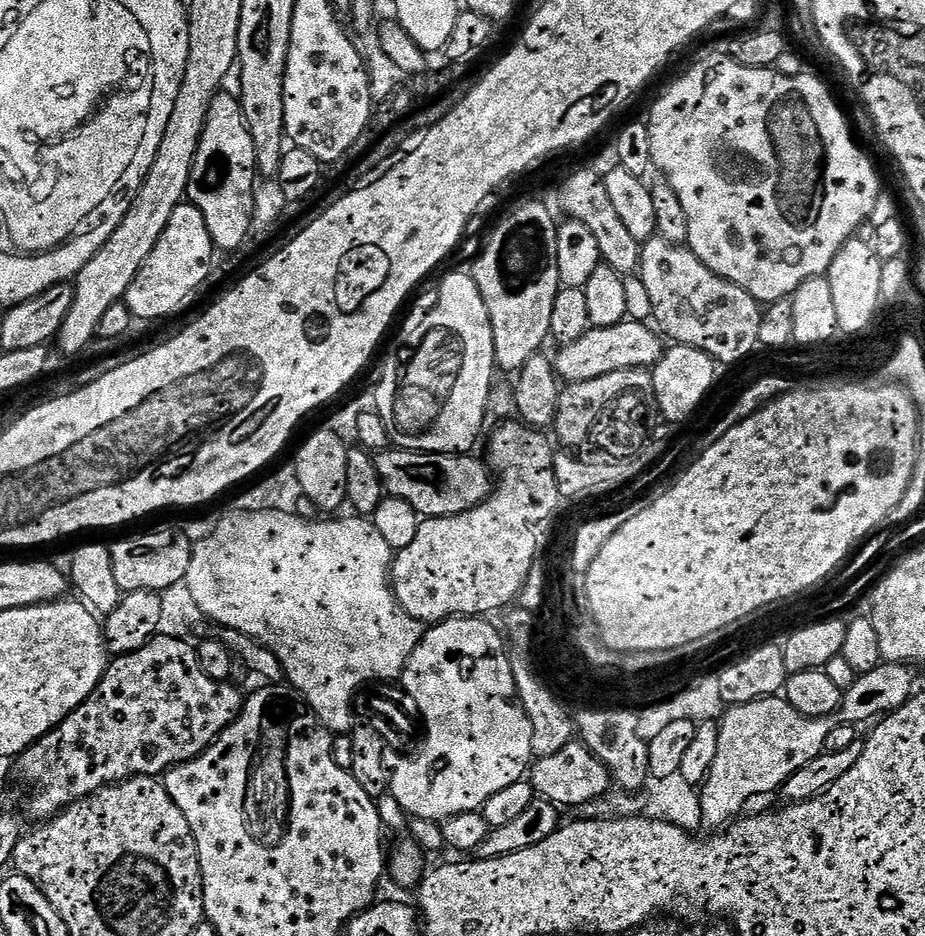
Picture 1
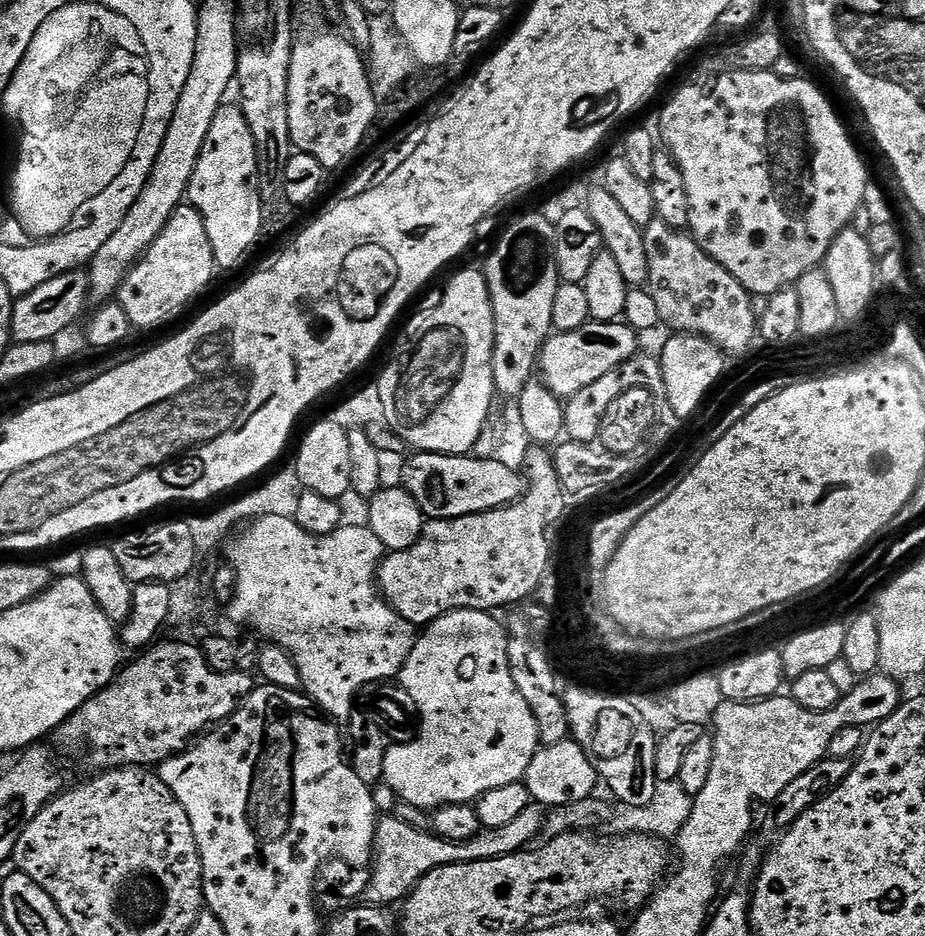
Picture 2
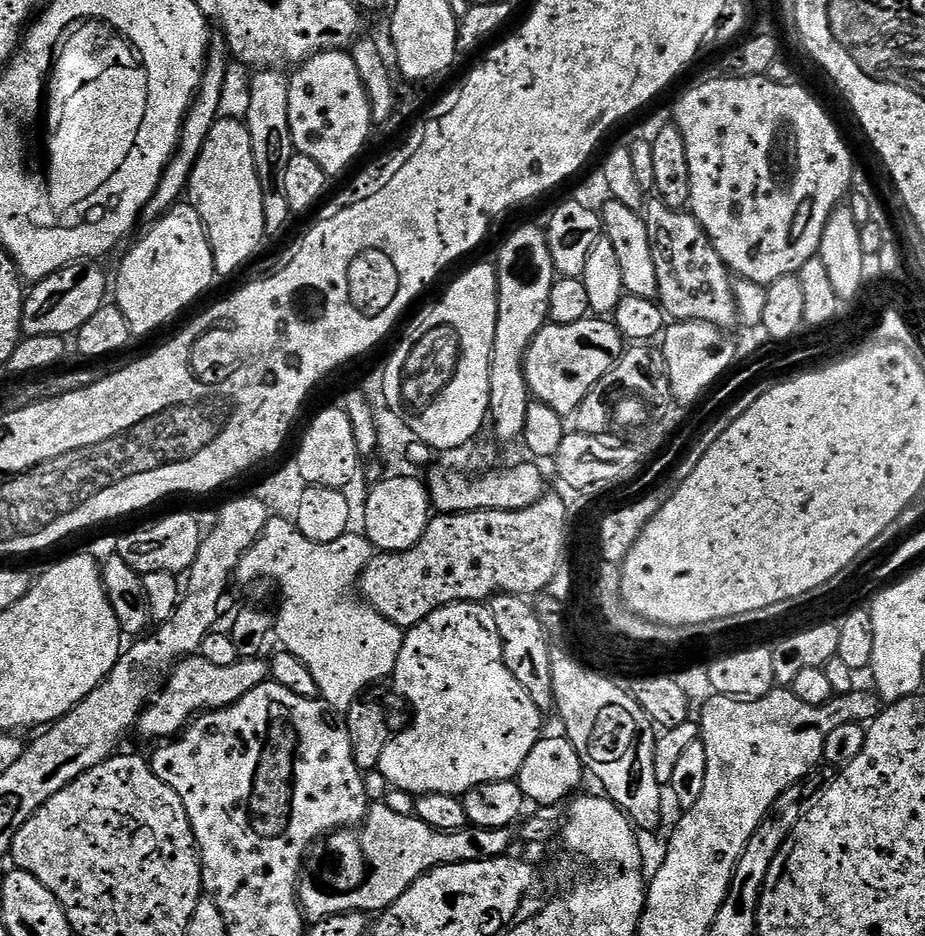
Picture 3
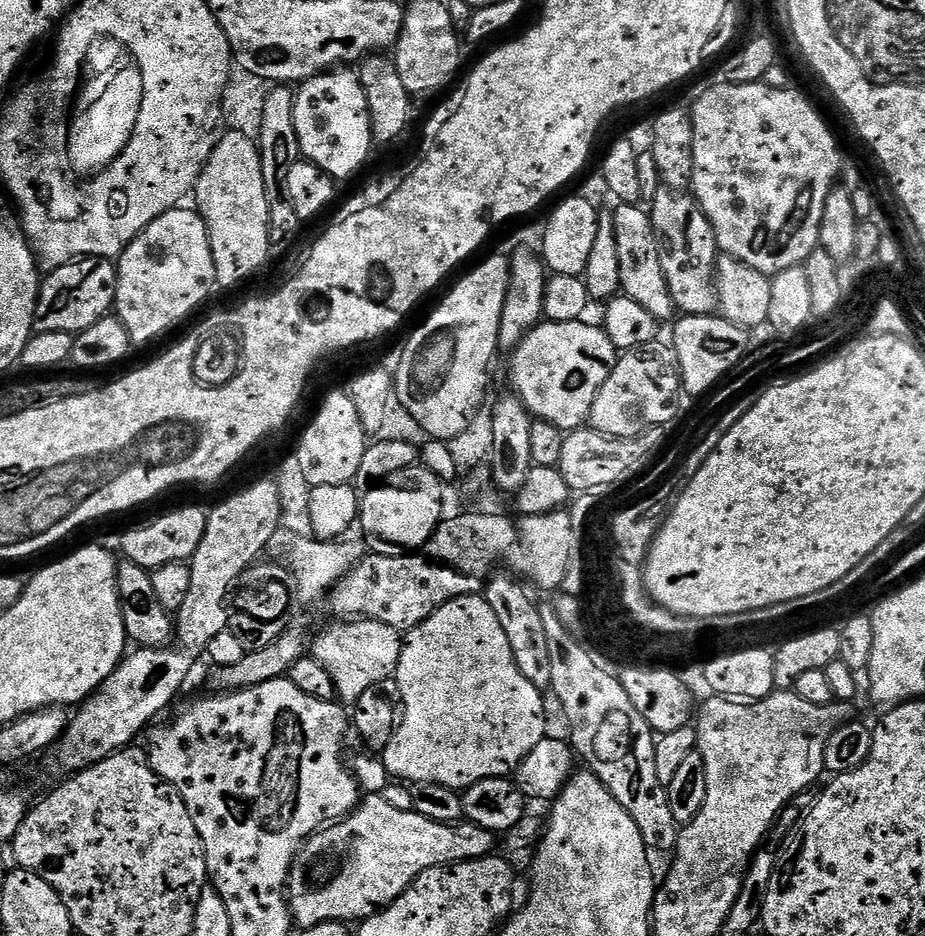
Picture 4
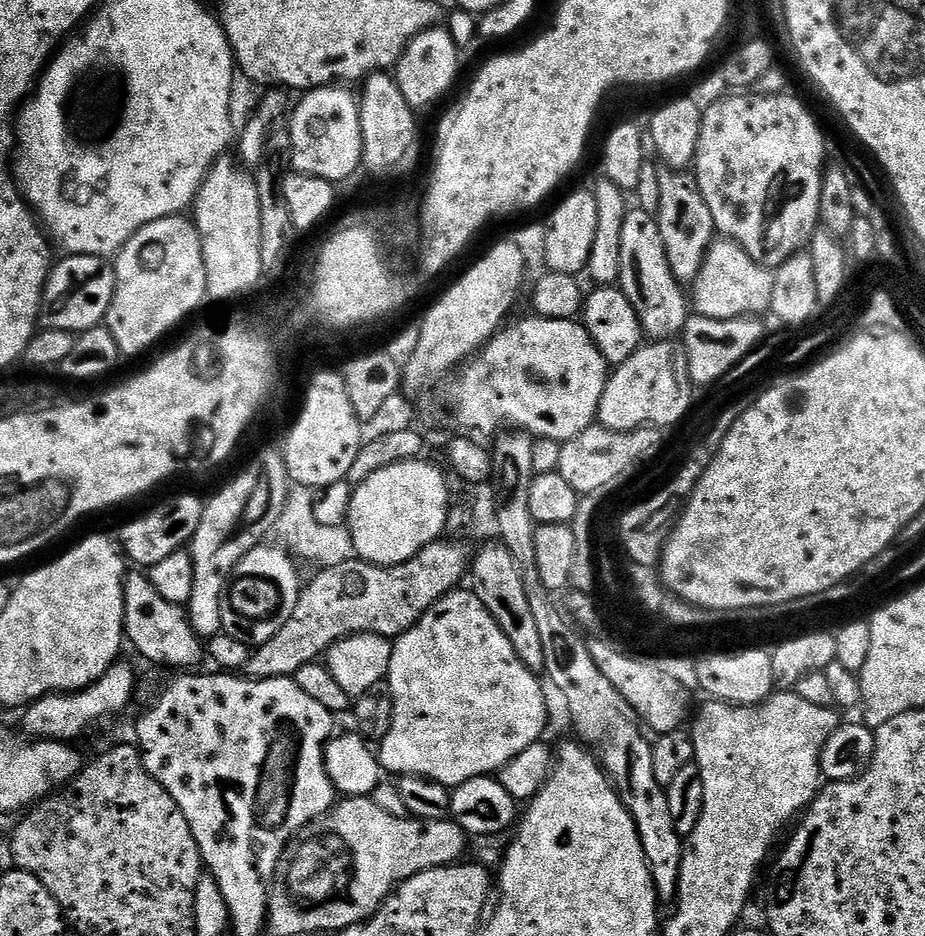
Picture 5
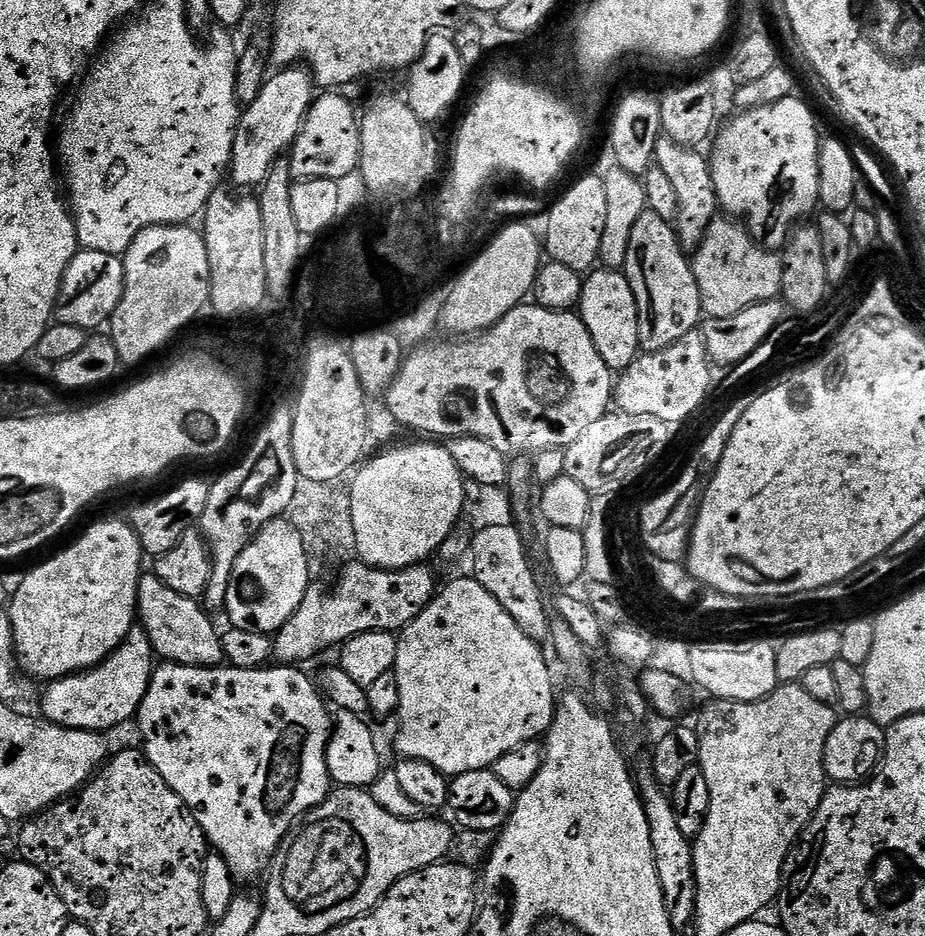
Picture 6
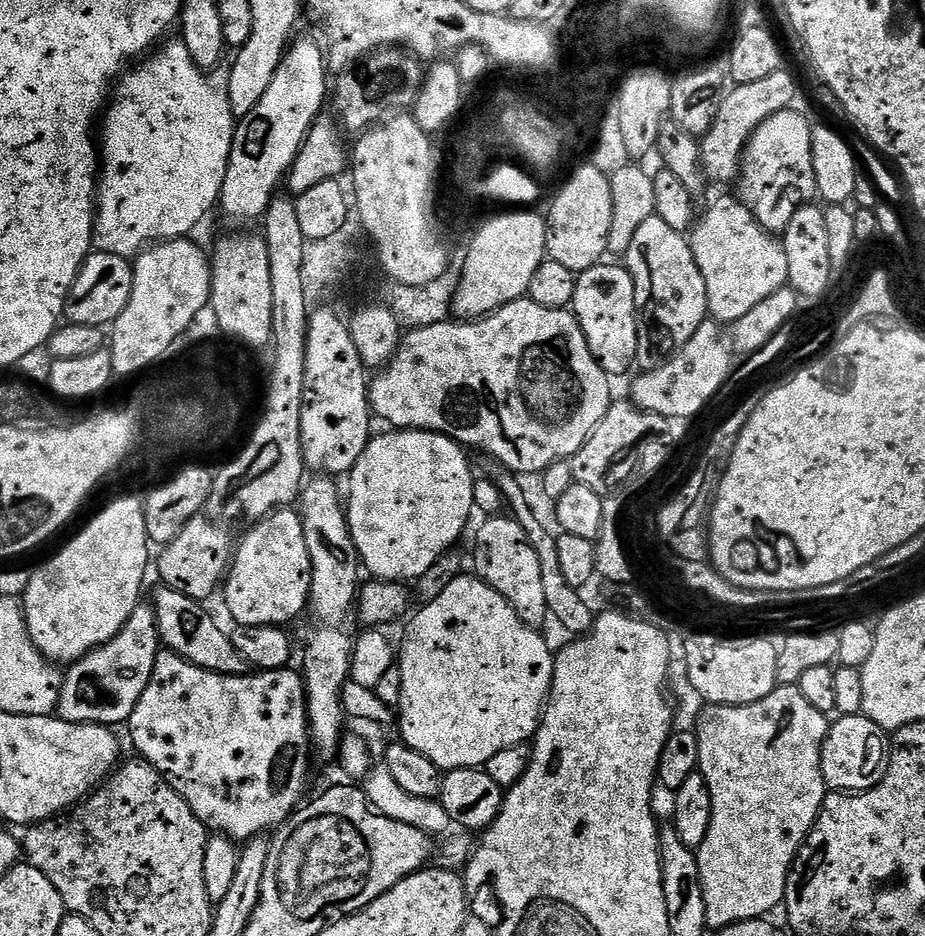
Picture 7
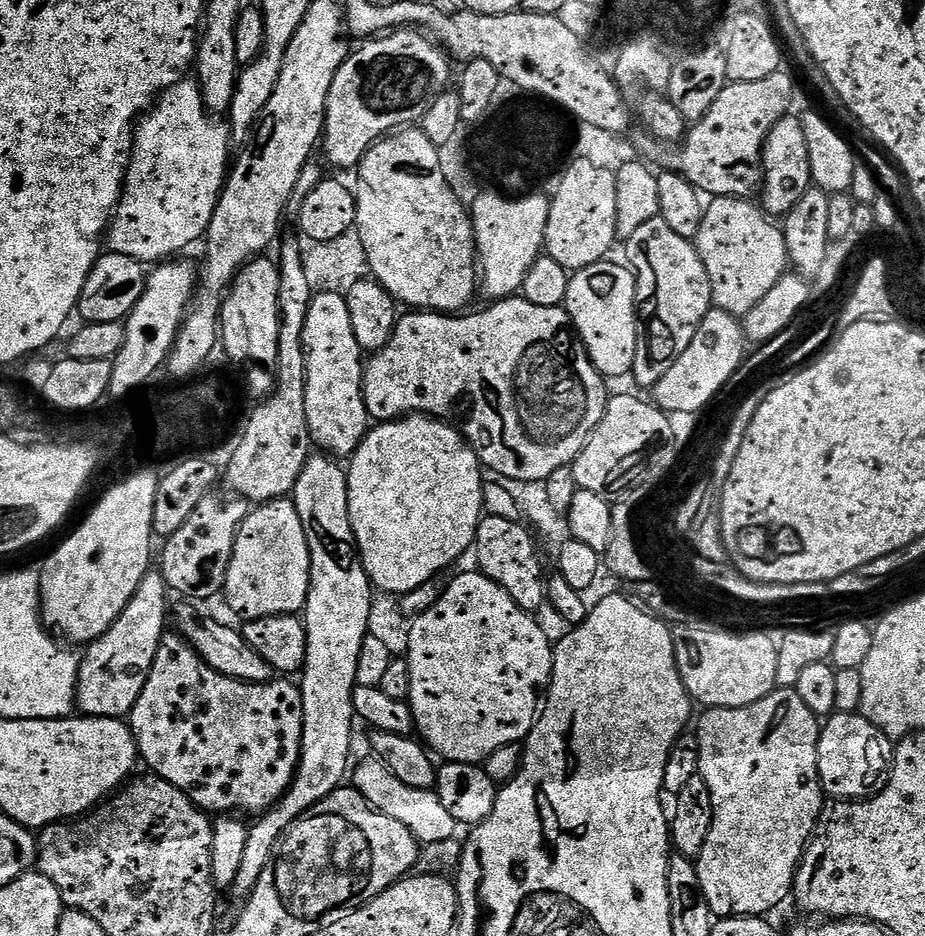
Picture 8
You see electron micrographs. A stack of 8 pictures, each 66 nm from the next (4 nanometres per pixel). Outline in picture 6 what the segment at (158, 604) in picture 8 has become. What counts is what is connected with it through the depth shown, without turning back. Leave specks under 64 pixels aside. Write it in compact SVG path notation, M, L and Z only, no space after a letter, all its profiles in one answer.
M136 626L129 632L123 644L112 653L108 659L97 664L94 668L89 668L86 672L75 672L73 676L64 676L60 680L51 681L44 692L44 712L43 719L49 720L52 724L57 724L63 728L73 728L74 730L86 730L87 732L107 733L107 728L116 728L119 724L131 721L135 717L140 703L146 698L148 687L152 681L154 671L154 653L150 638L144 633L144 629Z

